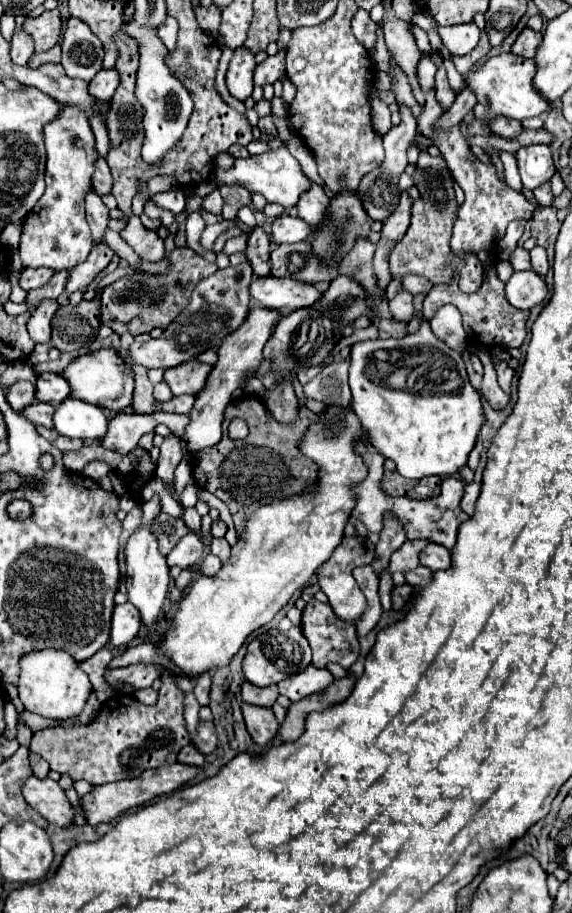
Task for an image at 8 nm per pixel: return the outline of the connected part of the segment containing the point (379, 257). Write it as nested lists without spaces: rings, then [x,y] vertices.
[[[402,192],[400,196],[400,204],[394,210],[394,214],[386,220],[384,228],[382,228],[382,238],[376,244],[376,254],[374,254],[374,272],[378,278],[378,286],[386,288],[392,280],[390,270],[388,270],[388,256],[392,252],[392,248],[402,240],[402,236],[406,234],[406,228],[410,226],[410,206],[412,206],[412,198],[408,192]]]

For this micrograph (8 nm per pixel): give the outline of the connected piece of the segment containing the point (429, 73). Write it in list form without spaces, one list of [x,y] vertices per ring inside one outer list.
[[[420,58],[418,62],[418,84],[422,92],[434,90],[434,76],[436,76],[436,66],[430,58]]]

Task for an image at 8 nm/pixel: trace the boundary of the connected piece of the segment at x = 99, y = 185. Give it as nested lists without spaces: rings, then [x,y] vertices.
[[[104,158],[96,160],[96,172],[94,172],[94,192],[98,196],[106,196],[112,192],[112,174]]]

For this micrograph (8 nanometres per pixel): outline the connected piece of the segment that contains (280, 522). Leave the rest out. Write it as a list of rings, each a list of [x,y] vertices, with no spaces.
[[[328,406],[326,412],[320,416],[322,418],[316,424],[310,424],[310,430],[306,432],[300,444],[304,456],[312,458],[320,466],[318,488],[310,494],[294,496],[290,500],[272,502],[268,506],[258,508],[258,512],[254,512],[254,516],[248,518],[246,530],[242,536],[238,536],[236,546],[232,546],[230,560],[220,568],[216,576],[198,578],[192,582],[192,588],[180,602],[174,620],[166,630],[166,636],[160,644],[162,652],[168,654],[174,660],[174,664],[192,678],[212,670],[212,666],[226,666],[238,652],[238,648],[244,644],[248,634],[268,624],[278,614],[278,610],[288,604],[292,594],[308,584],[318,566],[324,564],[332,556],[334,548],[342,542],[344,526],[354,508],[354,494],[350,492],[350,488],[366,476],[366,466],[362,458],[352,450],[354,440],[362,438],[364,432],[352,408]]]

